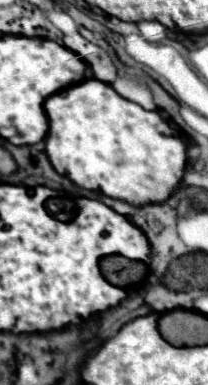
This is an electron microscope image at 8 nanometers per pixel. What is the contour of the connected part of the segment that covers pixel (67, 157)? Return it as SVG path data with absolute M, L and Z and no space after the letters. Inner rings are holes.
M95 78L49 96L45 112L49 118L45 152L53 168L79 188L145 206L163 202L187 168L185 140L159 112L143 110Z

